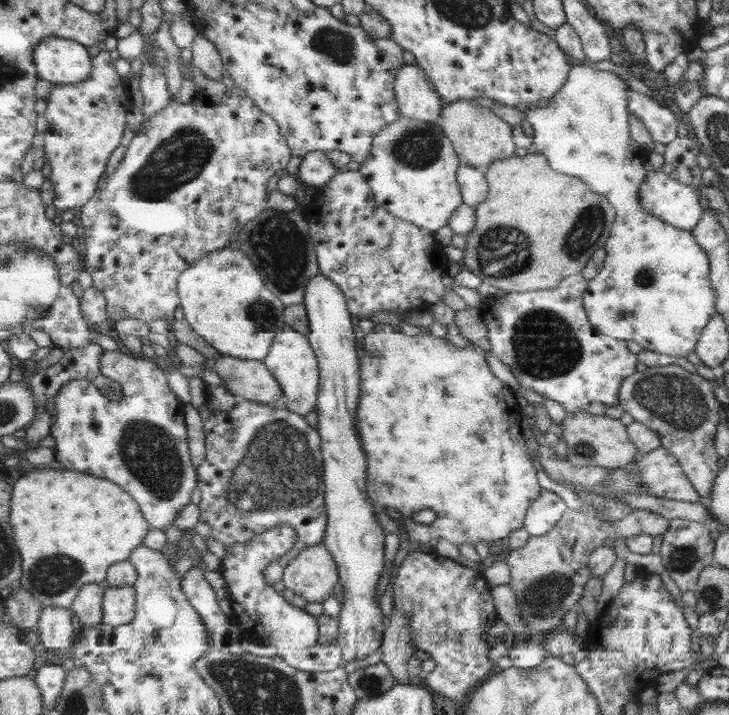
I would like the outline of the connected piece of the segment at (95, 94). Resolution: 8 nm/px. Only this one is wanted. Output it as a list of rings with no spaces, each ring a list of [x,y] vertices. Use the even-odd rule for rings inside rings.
[[[101,48],[97,56],[93,56],[93,74],[89,80],[83,80],[79,84],[55,84],[49,98],[46,99],[47,128],[44,132],[43,146],[45,163],[49,168],[48,178],[54,186],[55,194],[51,211],[60,214],[67,208],[80,210],[84,207],[97,192],[99,180],[102,179],[113,150],[121,146],[123,134],[127,130],[127,114],[134,105],[129,88],[126,86],[126,79],[119,76],[113,66],[114,58],[114,53]]]

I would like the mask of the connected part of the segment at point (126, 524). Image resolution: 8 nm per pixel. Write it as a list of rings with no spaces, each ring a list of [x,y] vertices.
[[[39,467],[33,471],[24,471],[21,477],[14,484],[14,496],[11,500],[11,525],[15,529],[15,540],[21,550],[21,556],[23,557],[23,576],[19,580],[19,583],[29,590],[33,596],[43,606],[54,606],[71,609],[71,602],[75,601],[79,590],[82,586],[91,583],[103,582],[106,580],[108,572],[115,563],[122,561],[129,561],[131,558],[131,552],[134,552],[135,548],[143,546],[147,538],[147,534],[151,532],[153,527],[147,521],[146,516],[143,514],[139,501],[135,500],[129,492],[126,492],[119,484],[112,482],[111,480],[105,480],[86,474],[85,472],[79,472],[69,469],[52,469]]]

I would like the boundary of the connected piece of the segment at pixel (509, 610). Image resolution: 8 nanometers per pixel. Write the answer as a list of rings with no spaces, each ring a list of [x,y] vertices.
[[[507,584],[489,586],[489,594],[493,597],[496,617],[501,619],[513,633],[523,633],[529,637],[531,633],[520,622],[521,616],[519,616],[519,608],[517,608],[517,600],[513,596],[512,588]]]

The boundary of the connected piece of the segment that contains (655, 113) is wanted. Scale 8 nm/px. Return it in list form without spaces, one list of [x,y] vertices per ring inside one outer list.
[[[630,88],[627,90],[627,114],[629,113],[639,117],[639,121],[645,125],[645,130],[649,131],[652,141],[662,145],[674,140],[683,130],[669,109]]]

